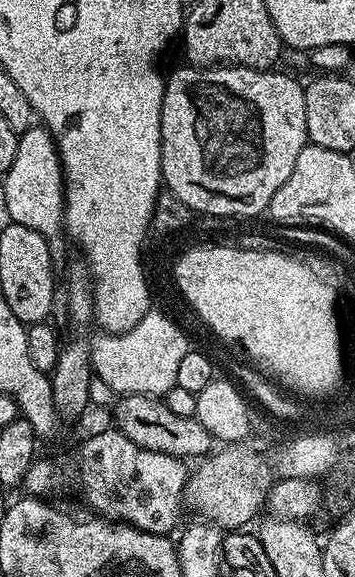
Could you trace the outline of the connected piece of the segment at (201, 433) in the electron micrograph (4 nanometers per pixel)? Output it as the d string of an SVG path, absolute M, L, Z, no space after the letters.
M128 393L118 399L113 414L119 431L130 441L137 443L137 446L144 446L147 450L167 453L182 460L197 460L214 451L215 441L199 420L192 416L174 414L160 397Z

